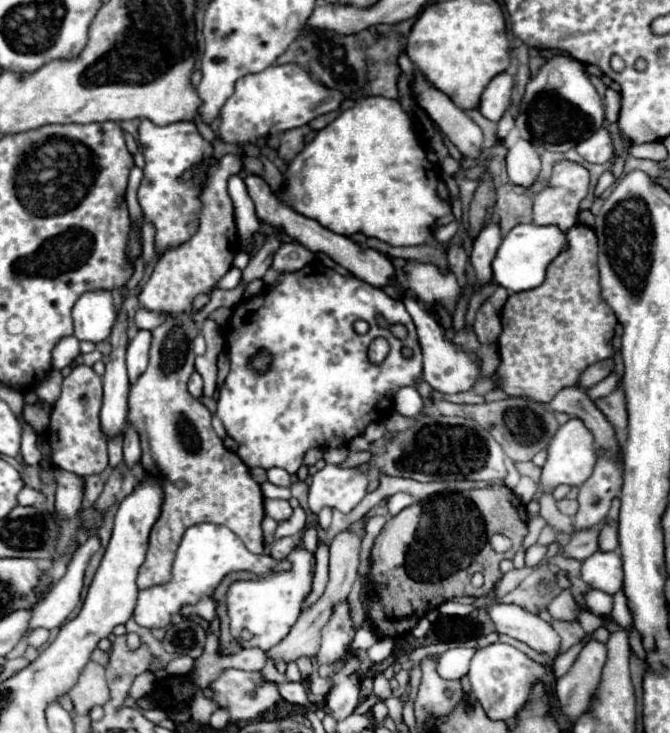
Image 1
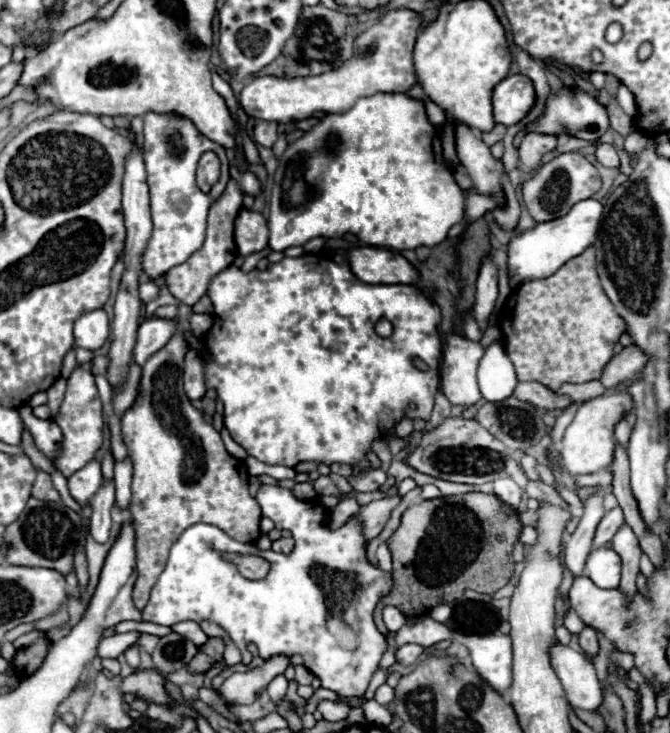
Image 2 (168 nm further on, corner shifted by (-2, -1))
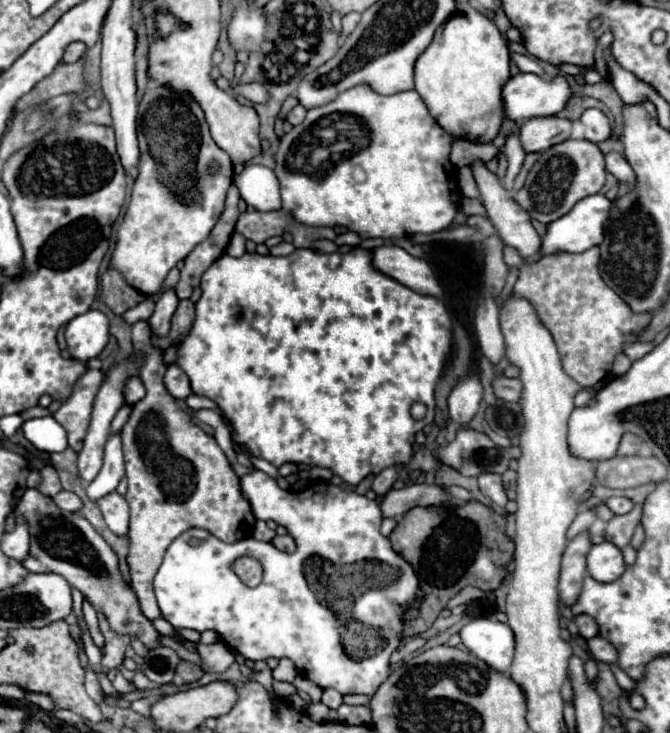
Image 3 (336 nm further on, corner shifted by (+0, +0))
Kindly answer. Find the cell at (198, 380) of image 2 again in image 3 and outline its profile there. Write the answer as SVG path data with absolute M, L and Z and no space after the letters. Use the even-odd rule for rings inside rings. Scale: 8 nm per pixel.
M169 365L167 373L163 377L163 383L167 387L167 391L175 397L175 399L187 399L191 395L191 387L189 387L189 379L187 375L177 367L177 365Z

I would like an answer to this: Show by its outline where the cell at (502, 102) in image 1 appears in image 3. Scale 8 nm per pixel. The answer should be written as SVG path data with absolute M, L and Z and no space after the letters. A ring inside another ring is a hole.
M519 73L503 87L505 117L515 121L557 115L571 101L571 87L563 75L545 79L533 73Z

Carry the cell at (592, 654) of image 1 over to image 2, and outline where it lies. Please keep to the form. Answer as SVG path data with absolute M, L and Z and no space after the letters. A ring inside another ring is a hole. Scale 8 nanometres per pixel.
M585 628L581 634L579 634L579 644L581 648L585 650L585 656L589 660L593 660L597 654L599 654L599 642L597 642L597 634L593 628Z

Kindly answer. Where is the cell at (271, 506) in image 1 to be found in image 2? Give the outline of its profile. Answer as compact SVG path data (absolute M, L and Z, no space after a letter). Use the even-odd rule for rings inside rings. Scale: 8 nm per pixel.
M263 484L257 492L257 502L261 504L263 516L275 522L275 528L286 529L293 534L293 552L263 552L255 544L235 542L217 526L195 524L187 528L173 544L167 566L153 586L147 606L141 610L141 618L145 622L155 622L161 626L173 626L181 620L217 622L229 632L229 636L241 650L243 664L251 664L253 644L263 660L275 654L301 654L307 670L311 670L321 680L323 688L329 688L343 698L363 696L383 652L387 650L385 636L377 630L373 622L373 610L369 610L369 606L377 606L379 598L391 590L391 578L385 578L377 566L367 564L365 540L355 516L351 516L339 530L329 530L329 516L317 500L297 500L291 490L285 490L281 486ZM225 552L261 556L271 564L271 570L263 580L247 580L239 574L233 562L223 558ZM317 566L341 570L355 582L355 590L345 602L347 610L343 606L341 616L345 626L357 634L357 644L353 650L341 648L327 628L327 618L331 616L331 612L325 602L325 592L311 572Z

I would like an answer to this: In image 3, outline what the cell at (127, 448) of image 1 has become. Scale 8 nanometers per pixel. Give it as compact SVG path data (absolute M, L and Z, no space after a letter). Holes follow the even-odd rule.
M117 491L105 495L103 499L99 499L99 509L105 517L107 527L119 535L125 537L127 535L127 527L129 527L129 505L125 501L125 497L121 497Z

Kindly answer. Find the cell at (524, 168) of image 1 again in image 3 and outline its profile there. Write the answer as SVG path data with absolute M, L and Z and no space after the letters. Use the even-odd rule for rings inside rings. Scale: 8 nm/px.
M533 117L523 121L519 129L519 141L527 153L545 151L571 137L573 123L565 117Z

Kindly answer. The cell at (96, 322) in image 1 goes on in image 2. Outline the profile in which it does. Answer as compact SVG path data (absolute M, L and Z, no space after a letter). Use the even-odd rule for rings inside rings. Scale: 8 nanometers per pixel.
M97 308L97 310L81 314L75 320L73 334L75 334L75 346L87 348L87 350L101 348L105 344L105 340L109 338L107 312L103 308Z

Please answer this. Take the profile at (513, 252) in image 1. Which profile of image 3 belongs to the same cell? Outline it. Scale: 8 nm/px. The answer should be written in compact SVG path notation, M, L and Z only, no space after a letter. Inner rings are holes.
M595 193L595 195L589 195L589 197L581 199L567 215L563 215L561 219L553 221L547 227L547 235L543 237L541 253L543 255L559 253L559 251L583 253L583 251L591 249L593 245L599 245L603 241L603 223L607 221L609 211L611 211L611 201L601 193Z

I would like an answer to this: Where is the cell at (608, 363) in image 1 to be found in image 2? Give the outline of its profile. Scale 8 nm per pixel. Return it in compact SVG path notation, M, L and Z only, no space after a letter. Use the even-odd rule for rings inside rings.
M635 344L623 348L623 352L615 354L609 360L609 364L603 368L603 376L601 376L603 386L615 388L625 380L633 380L645 362L647 362L647 356Z

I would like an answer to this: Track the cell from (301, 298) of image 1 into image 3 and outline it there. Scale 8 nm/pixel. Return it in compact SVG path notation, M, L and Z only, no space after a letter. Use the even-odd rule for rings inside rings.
M355 247L351 249L349 253L317 253L317 251L311 251L311 249L295 249L291 255L287 257L273 257L273 255L259 255L259 253L249 253L245 251L241 257L231 257L231 255L221 255L201 277L203 281L203 295L201 299L195 303L195 319L197 319L197 327L193 323L189 335L177 345L177 359L175 359L175 365L179 365L187 377L189 377L189 383L191 383L191 391L195 395L203 395L203 397L209 397L211 401L215 401L215 405L219 407L223 419L229 419L231 423L231 429L233 429L233 441L239 443L239 445L245 445L249 449L249 453L253 457L263 457L265 461L273 463L275 467L281 467L283 463L305 463L305 465L313 465L313 467L325 467L325 469L331 469L335 475L339 475L343 481L351 483L351 485L357 485L361 479L365 479L367 475L377 475L379 471L383 471L385 467L391 467L391 465L407 465L411 459L413 459L413 443L415 443L415 433L421 431L425 425L433 423L433 415L435 415L435 385L439 381L439 375L443 371L443 365L447 361L447 355L451 351L451 341L453 341L453 329L451 329L451 317L447 313L447 307L441 299L437 297L431 297L431 295L421 295L421 293L415 293L411 291L409 287L401 285L399 281L387 277L385 273L377 271L371 263L371 251L367 249L361 249L361 247ZM237 313L243 313L243 317L239 319ZM415 401L421 401L427 405L427 417L421 419L421 421L415 421L411 415L409 415L409 409ZM409 433L411 433L411 447L409 447Z

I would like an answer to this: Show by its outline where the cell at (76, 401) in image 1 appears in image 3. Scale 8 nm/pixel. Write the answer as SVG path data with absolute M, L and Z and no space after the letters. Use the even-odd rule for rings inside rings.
M87 369L85 375L75 383L73 395L53 413L55 421L67 431L69 447L79 451L83 447L83 439L87 435L87 427L91 421L91 409L95 395L103 383L103 371Z

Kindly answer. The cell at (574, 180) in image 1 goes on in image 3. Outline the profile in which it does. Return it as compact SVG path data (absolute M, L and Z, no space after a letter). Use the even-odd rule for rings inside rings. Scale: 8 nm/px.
M567 139L541 153L541 157L531 167L525 185L517 191L515 201L533 219L547 225L569 213L571 207L583 197L599 193L603 185L605 185L605 159L601 149L587 139Z

